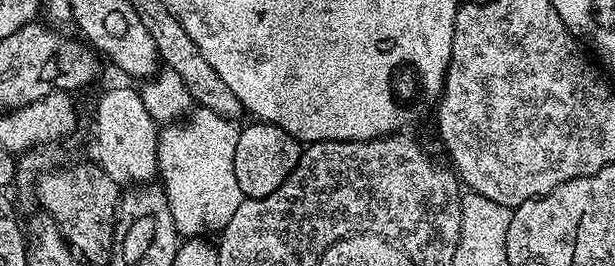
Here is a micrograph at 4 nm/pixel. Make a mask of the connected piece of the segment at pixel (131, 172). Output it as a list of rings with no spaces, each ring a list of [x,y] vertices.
[[[114,87],[106,91],[98,99],[94,107],[94,155],[93,162],[112,177],[112,181],[119,185],[138,185],[143,181],[150,181],[158,175],[158,132],[159,124],[150,116],[148,109],[144,109],[144,101],[137,90],[130,87]]]

